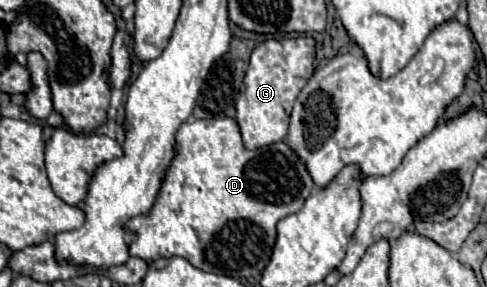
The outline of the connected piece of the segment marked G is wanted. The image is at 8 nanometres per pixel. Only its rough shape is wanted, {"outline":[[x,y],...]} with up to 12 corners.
{"outline":[[312,36],[252,50],[236,120],[246,148],[286,138],[316,70]]}

